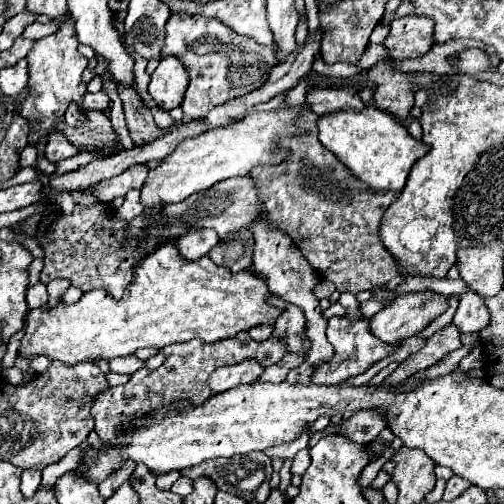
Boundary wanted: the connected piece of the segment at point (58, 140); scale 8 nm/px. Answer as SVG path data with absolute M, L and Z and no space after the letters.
M60 131L50 133L50 141L46 145L46 157L52 163L58 163L58 161L68 159L68 157L74 157L76 153L78 153L78 147L72 147L72 143L68 143L64 133L60 133Z

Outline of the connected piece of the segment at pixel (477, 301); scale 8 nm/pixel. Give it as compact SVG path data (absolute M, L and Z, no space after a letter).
M474 291L460 295L458 309L454 315L454 325L460 331L464 331L464 333L480 331L488 325L488 321L490 321L490 315L488 315L488 309L480 295L476 295Z

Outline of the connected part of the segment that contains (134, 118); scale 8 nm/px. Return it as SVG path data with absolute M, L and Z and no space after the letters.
M118 87L118 93L120 93L120 99L124 103L126 125L128 125L128 131L132 135L134 145L146 145L146 143L158 139L164 131L154 123L150 109L142 103L136 89Z

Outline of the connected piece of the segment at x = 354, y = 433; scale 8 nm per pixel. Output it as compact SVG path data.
M362 409L354 413L354 417L344 421L340 433L354 443L368 445L380 435L384 427L388 427L388 417L380 409Z

